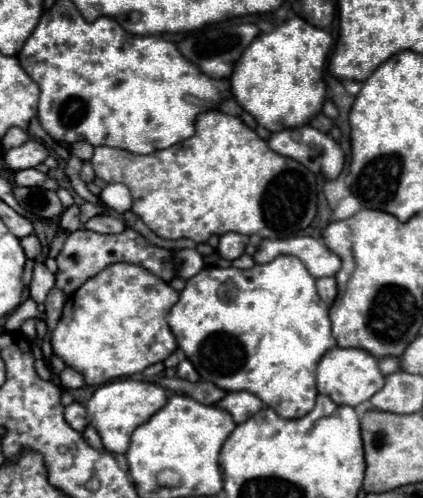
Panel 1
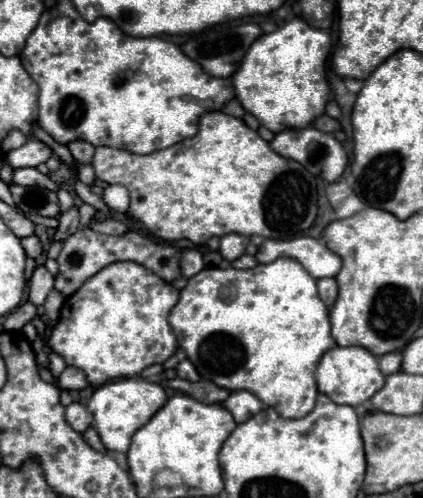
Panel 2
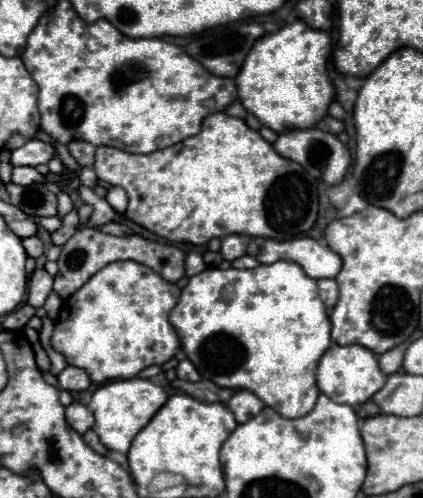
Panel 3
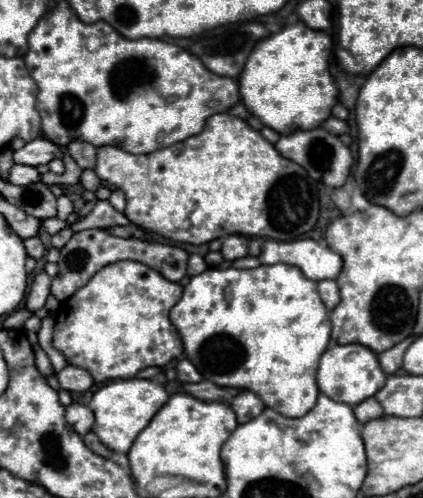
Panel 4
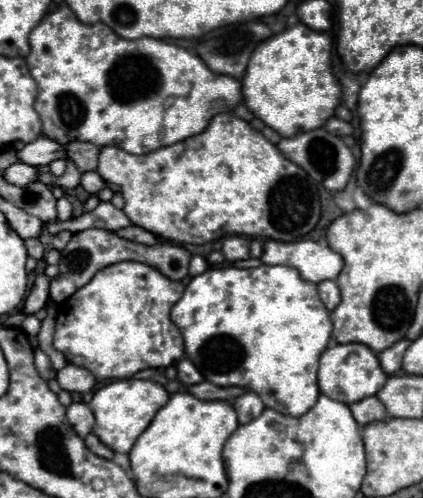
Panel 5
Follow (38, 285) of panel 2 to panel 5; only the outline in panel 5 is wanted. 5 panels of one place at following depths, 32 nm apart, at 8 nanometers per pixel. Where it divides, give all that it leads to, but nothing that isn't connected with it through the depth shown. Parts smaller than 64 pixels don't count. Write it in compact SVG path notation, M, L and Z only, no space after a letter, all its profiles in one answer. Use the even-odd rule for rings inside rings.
M40 274L34 280L34 284L32 284L30 292L28 292L28 298L24 302L24 312L26 314L36 314L40 308L46 306L48 296L50 296L48 294L48 286L50 286L50 278L46 274Z

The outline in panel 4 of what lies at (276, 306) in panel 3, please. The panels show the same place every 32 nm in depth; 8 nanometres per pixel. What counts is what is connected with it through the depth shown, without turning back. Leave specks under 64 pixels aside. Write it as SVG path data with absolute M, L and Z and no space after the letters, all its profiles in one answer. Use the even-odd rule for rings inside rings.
M262 264L252 270L208 268L190 278L182 298L170 310L170 320L182 338L188 360L192 360L206 380L218 386L250 390L260 396L268 408L288 418L300 418L316 404L316 368L328 348L332 326L328 310L318 296L316 282L308 280L300 268L288 264Z

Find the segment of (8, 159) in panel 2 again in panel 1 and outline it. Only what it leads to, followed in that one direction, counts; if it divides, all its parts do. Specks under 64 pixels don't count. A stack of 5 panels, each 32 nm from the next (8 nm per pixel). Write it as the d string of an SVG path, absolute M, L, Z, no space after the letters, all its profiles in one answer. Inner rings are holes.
M30 138L28 142L24 142L18 148L10 148L4 152L4 164L18 172L18 170L26 170L26 168L34 168L40 162L44 162L48 156L48 150L34 138Z

